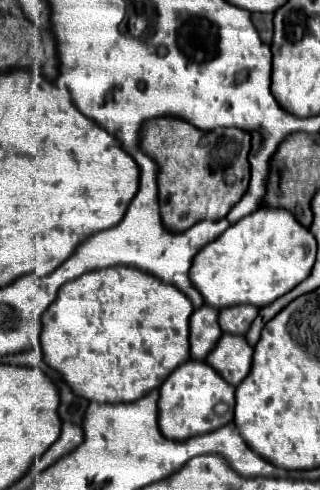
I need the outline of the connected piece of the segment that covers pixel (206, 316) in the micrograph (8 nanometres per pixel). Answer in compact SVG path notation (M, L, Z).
M204 305L196 309L190 317L190 357L192 359L206 359L206 355L218 343L222 329L218 325L218 309L210 309Z

